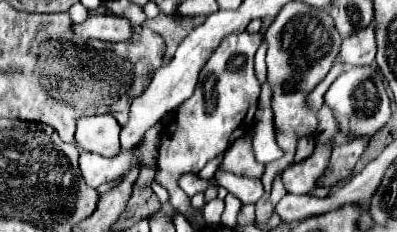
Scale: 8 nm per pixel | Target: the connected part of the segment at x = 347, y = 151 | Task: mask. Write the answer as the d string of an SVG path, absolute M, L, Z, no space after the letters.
M357 137L351 141L351 145L345 145L345 147L333 147L333 155L331 155L331 161L329 161L329 167L325 171L325 177L323 177L323 185L335 185L337 181L345 179L357 159L361 157L361 153L365 151L367 147L367 139L365 137Z

